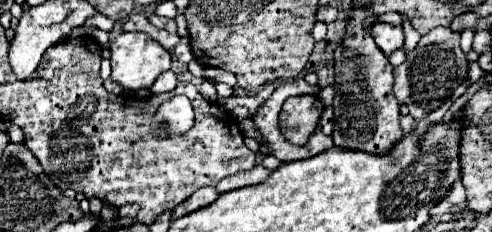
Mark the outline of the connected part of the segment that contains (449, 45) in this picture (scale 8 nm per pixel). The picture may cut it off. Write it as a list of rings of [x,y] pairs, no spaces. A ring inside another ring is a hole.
[[[433,28],[429,34],[421,36],[417,48],[407,54],[407,60],[393,70],[395,98],[409,108],[415,120],[421,120],[451,98],[453,90],[465,80],[467,68],[469,62],[459,48],[459,34],[449,28]]]

